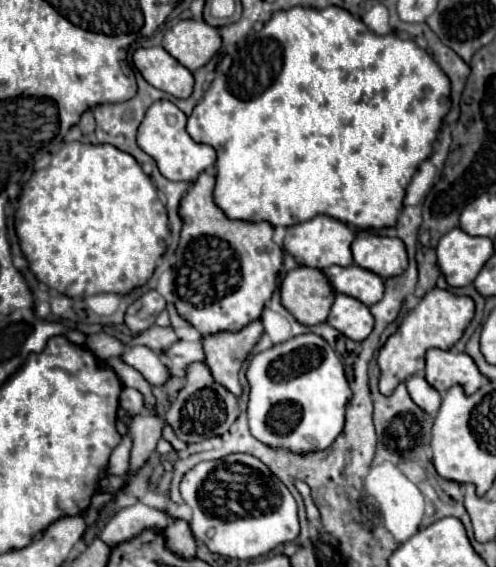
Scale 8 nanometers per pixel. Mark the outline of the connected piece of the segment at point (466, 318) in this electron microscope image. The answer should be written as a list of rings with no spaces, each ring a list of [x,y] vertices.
[[[439,287],[425,293],[425,297],[419,301],[419,305],[399,323],[397,333],[387,339],[387,343],[381,347],[377,363],[381,369],[379,377],[379,391],[383,395],[391,395],[399,383],[403,383],[407,377],[421,373],[425,367],[425,351],[429,347],[439,349],[451,349],[471,323],[475,313],[475,305],[469,297],[457,297],[449,291],[443,291]]]

